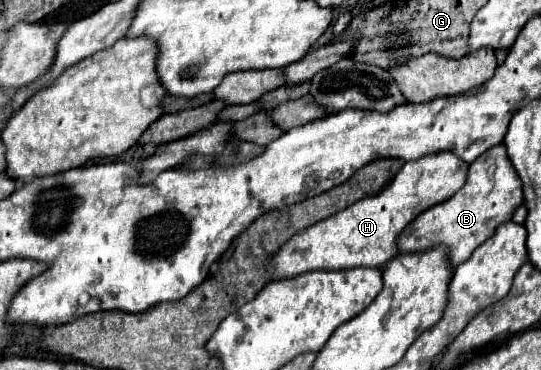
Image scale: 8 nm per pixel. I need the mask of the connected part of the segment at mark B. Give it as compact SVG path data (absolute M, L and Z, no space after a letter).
M496 145L470 165L468 181L456 195L440 205L430 207L402 231L402 235L398 237L398 251L416 253L444 243L448 247L452 267L456 267L466 261L476 247L492 237L502 223L510 221L522 201L522 183L506 155L506 147Z

